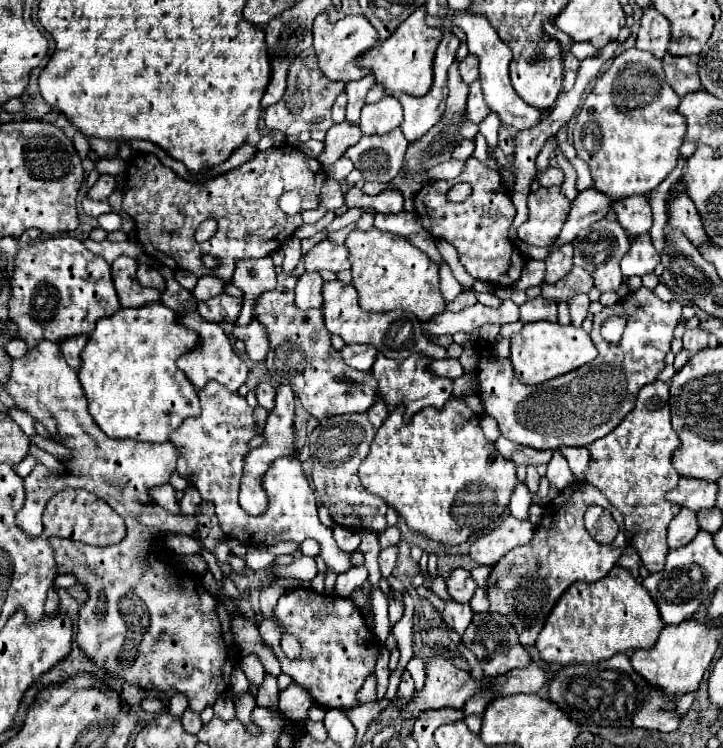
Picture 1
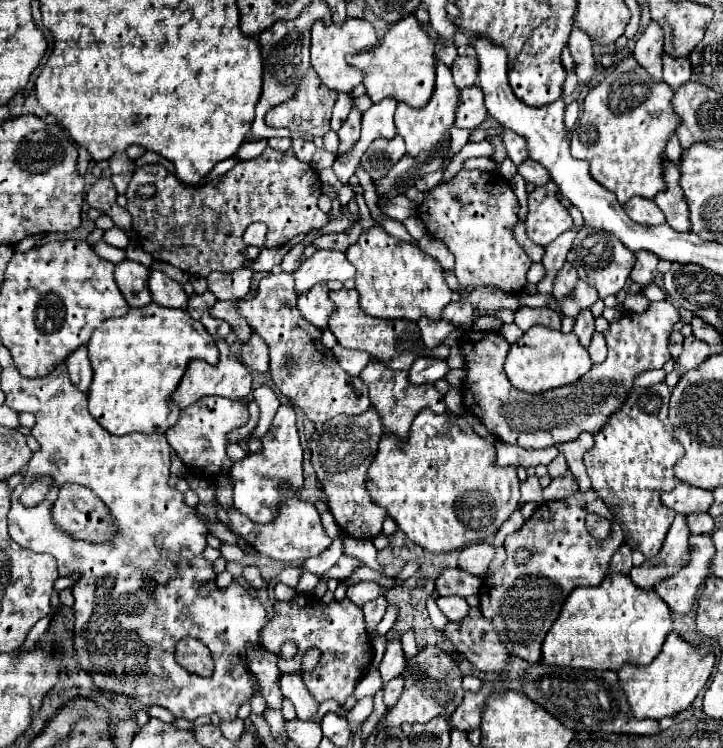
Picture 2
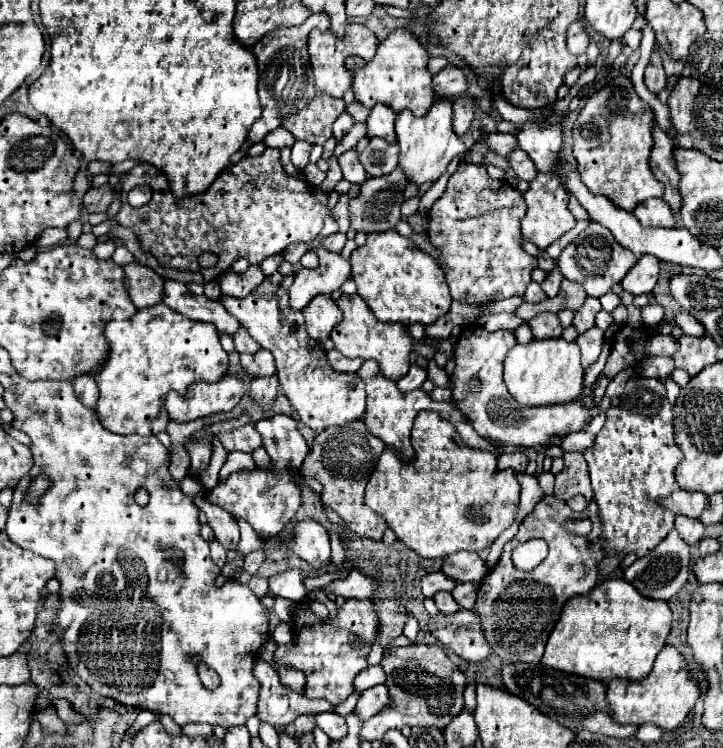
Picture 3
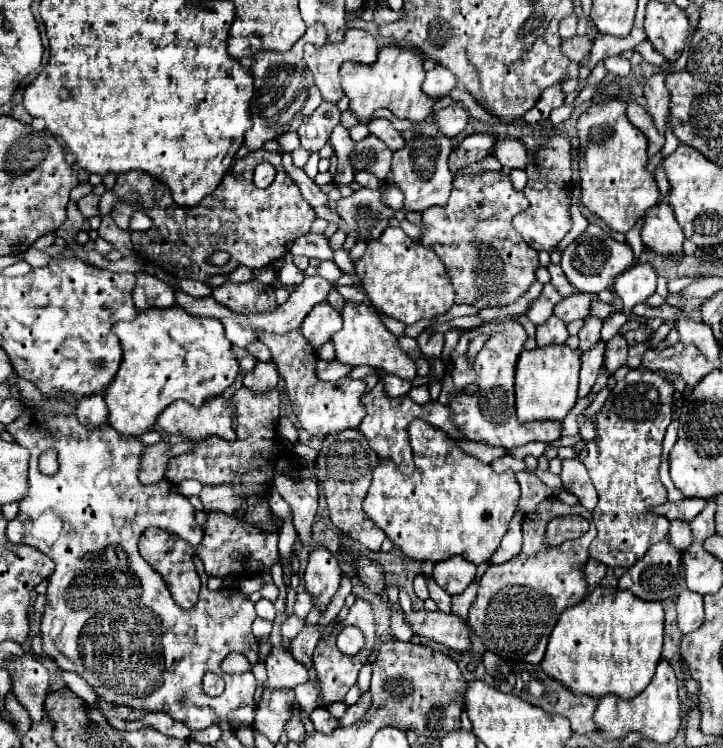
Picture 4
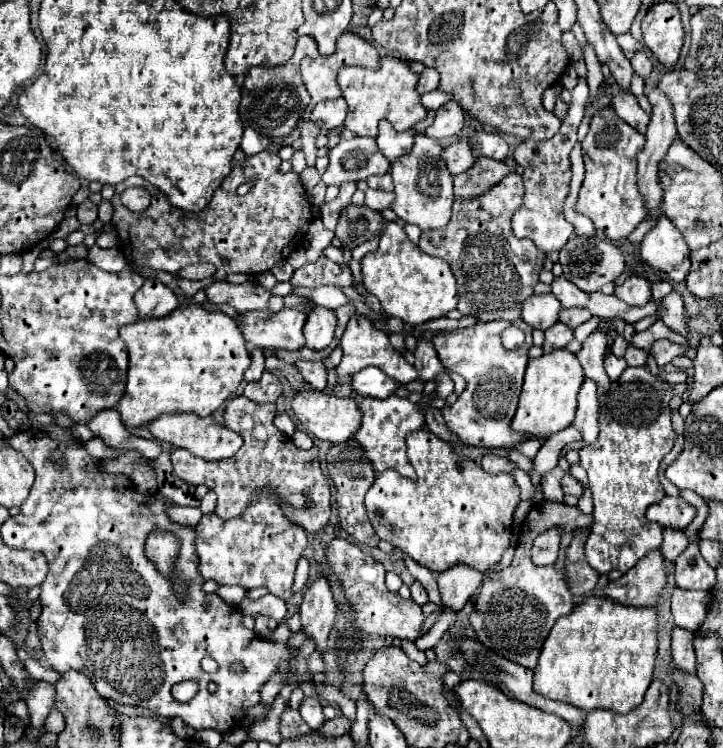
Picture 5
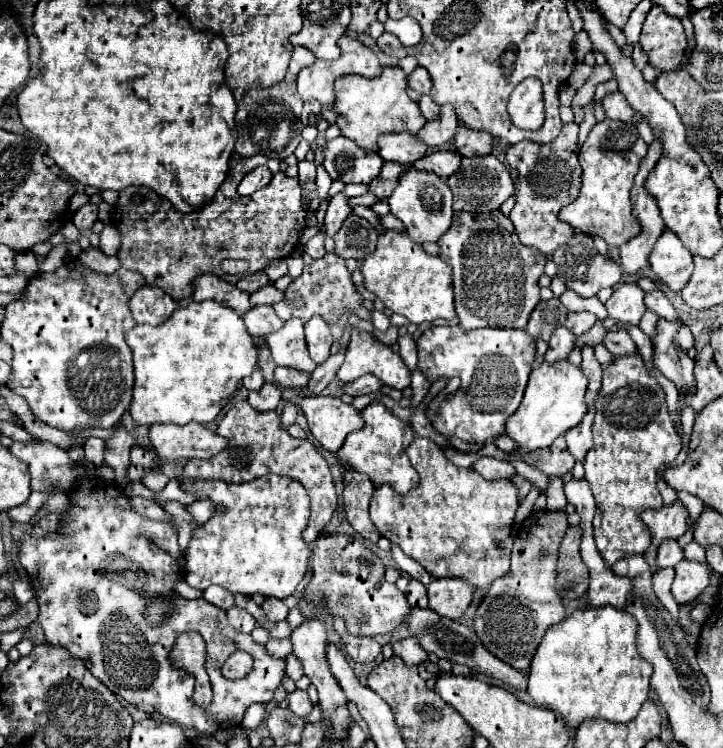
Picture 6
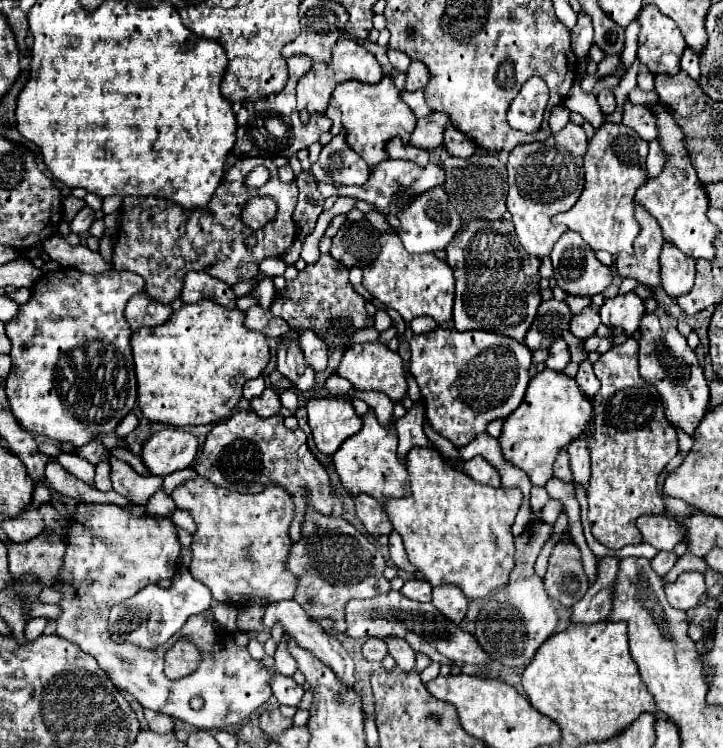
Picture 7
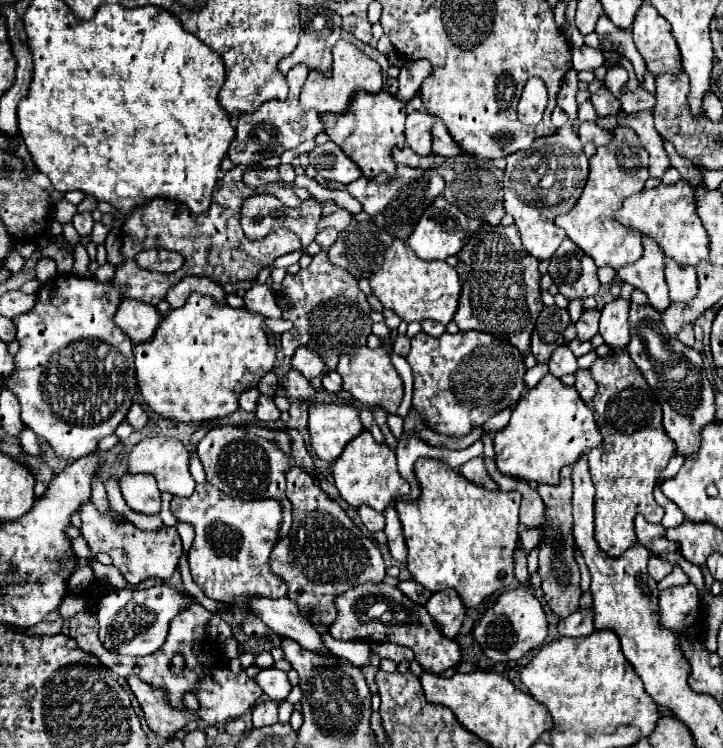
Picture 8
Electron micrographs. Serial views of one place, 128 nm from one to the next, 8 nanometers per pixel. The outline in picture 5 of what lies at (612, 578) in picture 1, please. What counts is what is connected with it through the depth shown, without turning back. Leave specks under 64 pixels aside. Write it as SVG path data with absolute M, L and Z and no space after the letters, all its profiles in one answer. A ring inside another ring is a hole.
M588 596L568 616L562 616L548 634L538 666L534 668L534 688L550 700L568 702L586 712L606 708L628 714L634 710L652 682L654 660L658 652L658 612L656 608L628 608L606 596Z

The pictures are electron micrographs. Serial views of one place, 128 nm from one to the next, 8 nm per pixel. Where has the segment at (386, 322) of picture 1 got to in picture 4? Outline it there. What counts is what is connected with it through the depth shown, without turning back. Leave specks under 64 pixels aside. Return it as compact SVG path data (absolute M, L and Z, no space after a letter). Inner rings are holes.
M346 302L342 308L342 318L344 318L342 330L332 336L332 344L336 348L336 360L344 364L354 364L354 366L368 364L384 370L386 374L394 374L404 380L414 380L416 376L414 360L406 356L406 352L398 344L398 338L382 324L382 318L374 306L370 304L356 306L352 302Z

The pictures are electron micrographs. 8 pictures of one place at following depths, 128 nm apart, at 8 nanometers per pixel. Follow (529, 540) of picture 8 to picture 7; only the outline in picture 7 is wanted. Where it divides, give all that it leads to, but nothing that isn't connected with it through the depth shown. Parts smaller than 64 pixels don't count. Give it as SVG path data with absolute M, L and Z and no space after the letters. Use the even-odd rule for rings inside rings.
M550 498L550 500L548 500L548 504L542 508L542 520L544 520L544 522L554 524L554 522L556 522L556 518L558 518L562 512L564 512L564 506L560 504L560 500Z

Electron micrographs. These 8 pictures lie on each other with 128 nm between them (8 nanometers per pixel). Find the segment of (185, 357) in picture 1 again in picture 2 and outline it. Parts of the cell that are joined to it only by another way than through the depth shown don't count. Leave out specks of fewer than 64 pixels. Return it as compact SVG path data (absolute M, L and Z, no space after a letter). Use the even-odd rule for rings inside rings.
M214 338L216 340L216 348L220 352L220 362L216 366L206 364L204 360L192 360L186 368L186 374L182 376L180 386L176 388L176 396L172 396L176 400L176 404L180 408L186 408L188 404L194 404L200 396L224 396L224 398L232 398L232 400L240 400L244 396L250 394L252 390L252 376L250 376L250 368L244 366L230 350L230 346L226 344L224 338Z

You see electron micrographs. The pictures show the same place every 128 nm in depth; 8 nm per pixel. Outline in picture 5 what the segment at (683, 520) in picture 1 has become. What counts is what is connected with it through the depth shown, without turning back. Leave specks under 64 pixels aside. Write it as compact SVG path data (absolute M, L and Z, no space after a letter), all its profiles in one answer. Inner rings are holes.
M650 550L622 578L608 584L608 598L628 606L656 606L662 590L668 584L668 572L662 552Z

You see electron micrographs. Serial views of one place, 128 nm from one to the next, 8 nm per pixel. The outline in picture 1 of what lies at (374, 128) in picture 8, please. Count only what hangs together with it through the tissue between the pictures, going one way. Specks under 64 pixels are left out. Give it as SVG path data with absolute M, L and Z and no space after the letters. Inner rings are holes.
M420 6L416 12L412 12L412 16L408 16L404 24L400 24L400 28L396 28L390 38L364 52L364 56L360 56L360 66L368 66L372 70L378 84L384 84L386 94L404 92L410 96L422 96L432 86L432 60L440 40L442 32L426 24L426 8Z

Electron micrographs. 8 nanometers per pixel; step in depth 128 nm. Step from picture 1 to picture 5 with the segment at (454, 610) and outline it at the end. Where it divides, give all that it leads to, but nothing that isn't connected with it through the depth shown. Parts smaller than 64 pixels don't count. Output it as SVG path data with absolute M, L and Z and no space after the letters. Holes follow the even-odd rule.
M406 558L406 568L408 568L408 572L426 588L426 592L428 592L428 596L430 596L430 602L434 602L436 606L440 606L442 608L442 600L440 600L440 592L438 592L438 584L436 584L436 576L434 576L434 572L430 572L428 568L424 568L424 566L420 566L418 562L414 562L412 558Z

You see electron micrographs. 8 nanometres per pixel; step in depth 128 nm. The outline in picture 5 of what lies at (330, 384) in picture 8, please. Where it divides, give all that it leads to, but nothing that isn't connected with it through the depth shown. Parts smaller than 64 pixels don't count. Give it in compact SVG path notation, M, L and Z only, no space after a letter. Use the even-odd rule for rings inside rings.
M364 368L352 376L352 388L362 396L372 398L390 398L402 384L386 376L380 368Z

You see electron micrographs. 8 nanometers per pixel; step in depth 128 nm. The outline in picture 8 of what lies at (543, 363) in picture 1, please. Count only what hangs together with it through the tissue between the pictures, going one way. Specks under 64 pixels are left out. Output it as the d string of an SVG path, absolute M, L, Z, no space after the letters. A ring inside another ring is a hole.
M546 374L516 404L506 428L494 434L496 466L506 476L518 476L526 482L558 484L560 468L574 464L578 456L602 444L594 412L578 396L574 386L564 386L556 376Z

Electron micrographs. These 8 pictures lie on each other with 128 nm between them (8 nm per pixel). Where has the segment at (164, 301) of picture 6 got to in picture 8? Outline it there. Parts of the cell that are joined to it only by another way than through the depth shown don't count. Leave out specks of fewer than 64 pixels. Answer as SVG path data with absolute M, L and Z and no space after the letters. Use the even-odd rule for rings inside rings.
M124 298L114 320L116 320L116 326L130 336L132 342L140 344L152 338L154 330L162 320L162 314L158 312L156 306L144 304L134 298Z

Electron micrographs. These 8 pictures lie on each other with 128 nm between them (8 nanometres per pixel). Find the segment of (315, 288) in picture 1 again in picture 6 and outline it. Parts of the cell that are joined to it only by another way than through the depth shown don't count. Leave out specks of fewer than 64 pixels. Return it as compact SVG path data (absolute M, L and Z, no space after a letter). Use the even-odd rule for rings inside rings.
M312 316L312 320L306 322L306 344L310 350L310 358L316 364L322 364L328 358L332 342L334 338L328 322L322 316Z

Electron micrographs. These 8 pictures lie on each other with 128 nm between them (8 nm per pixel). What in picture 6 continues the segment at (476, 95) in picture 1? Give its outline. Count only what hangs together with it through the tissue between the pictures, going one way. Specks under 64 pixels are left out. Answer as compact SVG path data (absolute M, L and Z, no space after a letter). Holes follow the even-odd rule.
M444 104L438 118L426 122L422 126L422 130L418 132L418 136L428 146L440 146L440 144L446 144L446 142L450 142L454 138L458 126L460 126L460 122L458 122L458 116L454 112L454 106Z

